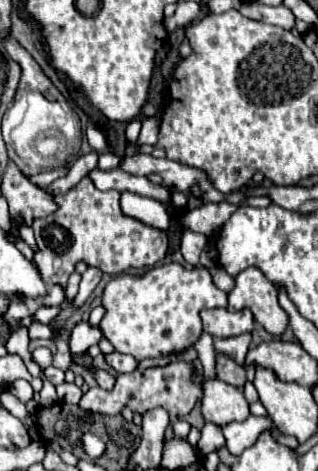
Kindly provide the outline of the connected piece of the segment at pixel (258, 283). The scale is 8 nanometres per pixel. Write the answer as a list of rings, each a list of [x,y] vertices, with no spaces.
[[[248,267],[234,279],[234,289],[228,293],[230,311],[250,309],[254,321],[260,323],[268,333],[280,335],[288,325],[286,311],[278,305],[276,285],[266,279],[260,269]]]

